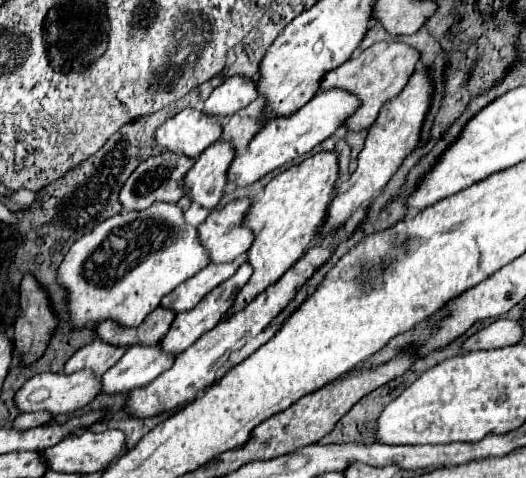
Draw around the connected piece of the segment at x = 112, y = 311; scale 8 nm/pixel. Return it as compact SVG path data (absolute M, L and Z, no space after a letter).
M153 203L143 211L113 215L75 241L57 271L57 281L69 291L73 325L113 319L125 327L139 327L159 303L177 313L193 309L245 261L247 253L233 263L211 263L197 229L185 223L183 209L177 203Z

